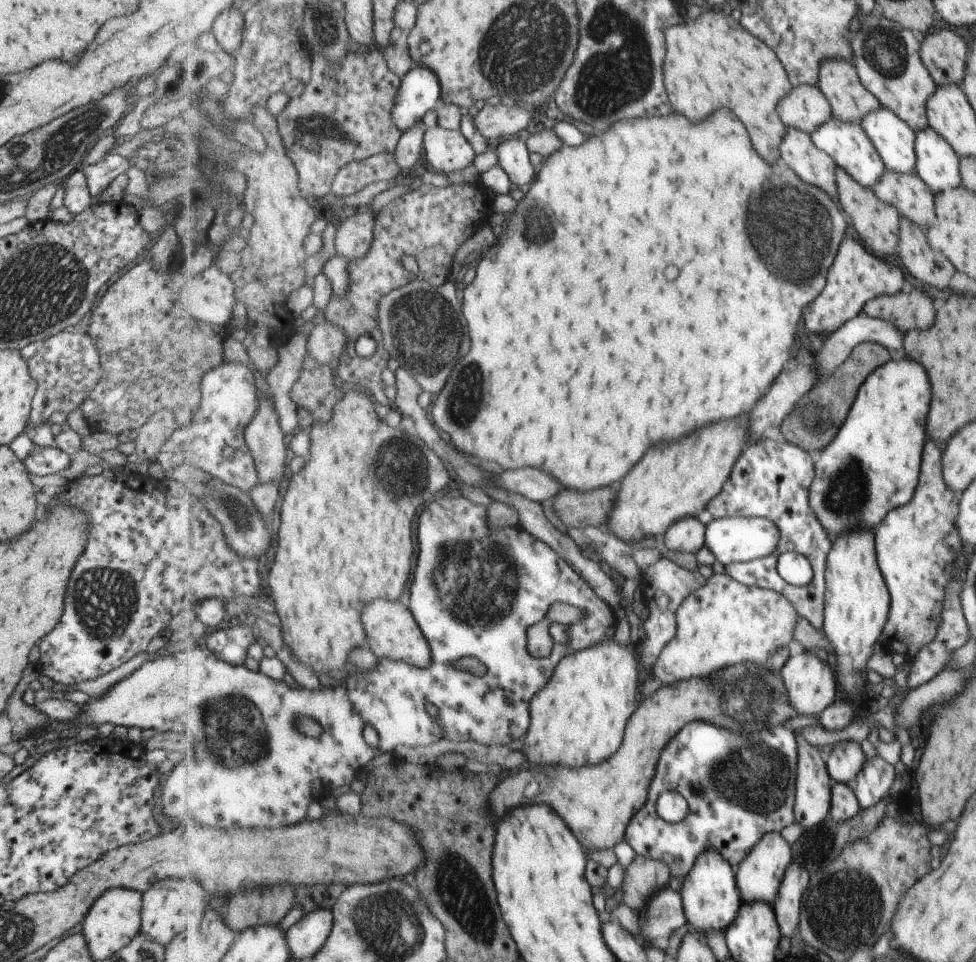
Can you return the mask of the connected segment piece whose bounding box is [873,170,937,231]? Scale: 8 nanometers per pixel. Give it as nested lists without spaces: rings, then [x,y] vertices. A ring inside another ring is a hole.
[[[884,170],[873,191],[880,201],[899,210],[903,218],[924,231],[937,222],[933,193],[919,180],[918,173],[895,174]]]

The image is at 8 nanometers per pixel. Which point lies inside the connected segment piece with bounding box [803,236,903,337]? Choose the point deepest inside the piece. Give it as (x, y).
(857, 276)

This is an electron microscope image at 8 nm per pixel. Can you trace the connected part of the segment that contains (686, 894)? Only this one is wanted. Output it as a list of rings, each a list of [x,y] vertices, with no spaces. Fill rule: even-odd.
[[[714,848],[699,855],[690,874],[685,878],[681,893],[688,916],[689,931],[699,931],[701,934],[706,934],[711,929],[725,931],[737,918],[743,903],[734,866],[722,852]]]

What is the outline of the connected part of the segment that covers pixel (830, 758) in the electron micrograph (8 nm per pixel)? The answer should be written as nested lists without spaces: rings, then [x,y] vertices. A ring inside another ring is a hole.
[[[838,742],[827,755],[827,768],[833,783],[845,783],[852,789],[856,776],[865,762],[861,747],[856,742]]]

